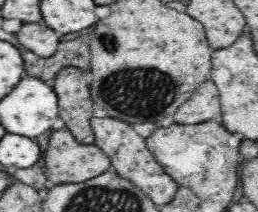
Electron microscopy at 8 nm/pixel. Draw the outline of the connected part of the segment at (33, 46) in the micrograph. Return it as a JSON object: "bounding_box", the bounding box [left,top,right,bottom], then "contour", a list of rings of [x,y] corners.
{"bounding_box":[16,23,58,57],"contour":[[[26,23],[16,33],[18,41],[32,53],[40,57],[52,57],[58,49],[58,37],[56,33],[40,23]]]}

